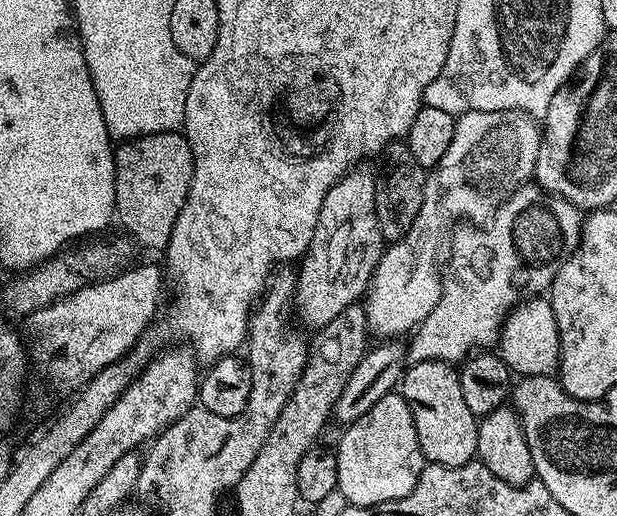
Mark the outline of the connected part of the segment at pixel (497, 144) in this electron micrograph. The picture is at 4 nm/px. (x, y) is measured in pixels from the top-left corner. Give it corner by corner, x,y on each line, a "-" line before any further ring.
469,111
458,114
449,151
445,151
445,155
441,155
441,163
428,172
425,199
421,199
421,211
417,211
413,227
409,227
409,231
398,241
392,241
384,248
375,273
371,276
365,308
367,327
374,336
376,333
379,339
402,338
402,333
410,334
426,319
429,311
437,307
443,290
441,254
451,230
464,219
471,223
486,222
522,185
532,180
540,136
541,129
536,118
521,111

